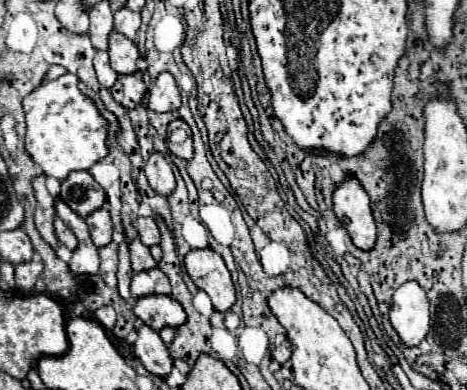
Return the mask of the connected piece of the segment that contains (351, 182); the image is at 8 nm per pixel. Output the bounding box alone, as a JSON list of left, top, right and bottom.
[333,173,377,251]

